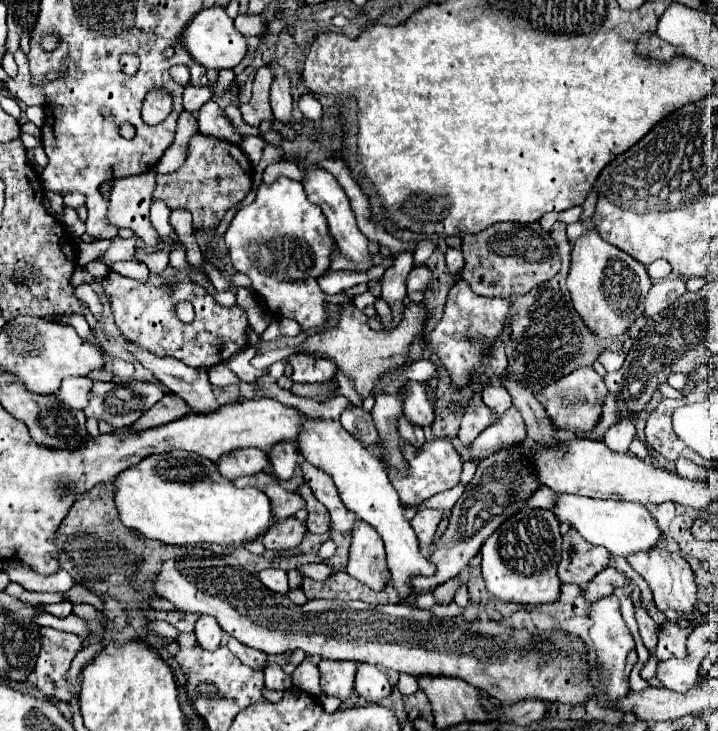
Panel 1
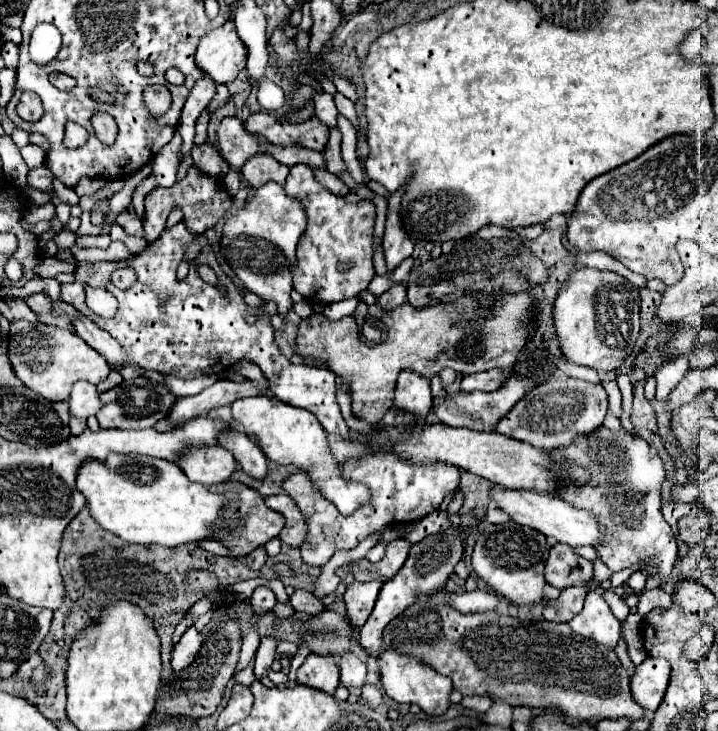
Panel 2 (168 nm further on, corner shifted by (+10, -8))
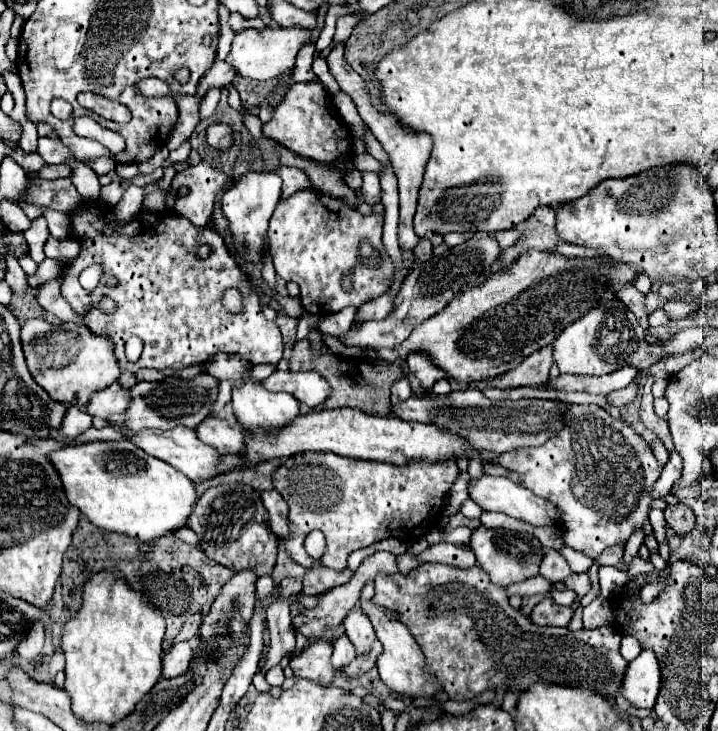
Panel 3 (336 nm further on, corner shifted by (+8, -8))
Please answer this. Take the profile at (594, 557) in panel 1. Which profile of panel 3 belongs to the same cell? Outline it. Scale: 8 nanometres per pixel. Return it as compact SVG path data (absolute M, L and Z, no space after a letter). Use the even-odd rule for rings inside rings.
M549 550L541 562L541 576L547 578L551 584L559 584L565 578L569 578L573 572L567 564L567 560L563 558L563 554L559 550Z

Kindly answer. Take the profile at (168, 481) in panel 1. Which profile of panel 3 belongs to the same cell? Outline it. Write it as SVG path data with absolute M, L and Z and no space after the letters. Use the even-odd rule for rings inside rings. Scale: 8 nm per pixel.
M87 442L51 454L61 474L65 494L95 526L107 532L127 534L141 542L167 536L183 526L193 514L195 484L171 464L149 456L133 442Z

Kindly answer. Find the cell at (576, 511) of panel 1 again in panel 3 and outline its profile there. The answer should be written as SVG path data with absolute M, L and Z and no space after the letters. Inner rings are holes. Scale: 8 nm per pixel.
M483 474L479 480L469 484L469 496L471 500L475 500L483 510L489 512L503 512L511 518L523 520L531 526L555 526L559 524L559 510L555 504L531 494L531 490L517 486L515 482L511 482L505 476L491 476L491 474Z

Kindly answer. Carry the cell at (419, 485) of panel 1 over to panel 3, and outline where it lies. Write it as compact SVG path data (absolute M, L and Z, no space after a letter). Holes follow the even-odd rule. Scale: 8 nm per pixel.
M303 452L287 458L273 474L275 490L289 504L289 528L291 538L285 540L287 554L301 564L303 568L313 566L313 558L303 550L303 540L311 530L321 530L327 538L325 554L321 556L321 564L343 572L347 568L347 556L353 550L371 546L383 538L399 538L407 544L421 538L425 530L429 530L431 520L441 512L443 496L449 492L453 482L459 476L459 468L455 460L447 462L409 462L405 466L385 464L385 462L369 462L369 460L351 460L343 456L335 456L331 452Z

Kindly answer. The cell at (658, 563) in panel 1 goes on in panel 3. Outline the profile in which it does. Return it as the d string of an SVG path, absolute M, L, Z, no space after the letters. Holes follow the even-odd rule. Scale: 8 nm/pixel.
M571 404L565 418L567 418L565 428L557 434L557 438L551 438L537 448L519 448L505 452L501 454L499 462L503 468L517 472L521 476L521 484L527 490L553 502L563 512L561 536L565 544L597 560L603 550L613 548L617 544L625 544L635 530L643 528L649 522L647 514L653 502L651 492L663 466L651 452L649 444L625 420L611 418L603 408L595 404L587 406Z

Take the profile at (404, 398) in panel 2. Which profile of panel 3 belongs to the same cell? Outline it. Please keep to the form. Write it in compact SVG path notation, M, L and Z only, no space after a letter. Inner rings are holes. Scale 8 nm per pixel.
M419 352L409 354L407 366L409 366L409 372L419 380L419 384L423 386L425 392L431 392L433 384L435 384L439 378L445 376L443 370L439 370L437 366L433 366L433 364L427 360L427 356L423 356L423 354L419 354Z

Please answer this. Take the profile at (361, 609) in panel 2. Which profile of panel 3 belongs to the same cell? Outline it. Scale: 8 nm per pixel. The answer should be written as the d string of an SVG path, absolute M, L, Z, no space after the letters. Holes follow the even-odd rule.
M355 606L347 612L343 626L345 626L345 632L347 632L349 640L353 642L357 654L363 654L371 648L371 644L375 640L375 630L371 626L371 620L367 618L367 614L363 614L363 610L359 606Z

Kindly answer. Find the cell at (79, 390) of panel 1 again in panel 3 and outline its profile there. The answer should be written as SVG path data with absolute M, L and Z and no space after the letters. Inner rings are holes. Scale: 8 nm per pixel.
M117 382L107 386L107 390L97 390L95 394L91 394L91 402L85 404L85 410L91 416L99 416L99 418L109 418L113 414L121 414L125 412L129 404L129 390L121 388Z

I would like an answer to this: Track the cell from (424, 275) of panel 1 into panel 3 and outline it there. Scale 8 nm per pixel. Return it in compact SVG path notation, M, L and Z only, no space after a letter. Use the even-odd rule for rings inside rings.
M389 292L373 298L371 302L365 302L361 308L359 308L359 314L357 314L357 320L383 320L387 318L387 314L393 310L395 306L395 296L391 296Z

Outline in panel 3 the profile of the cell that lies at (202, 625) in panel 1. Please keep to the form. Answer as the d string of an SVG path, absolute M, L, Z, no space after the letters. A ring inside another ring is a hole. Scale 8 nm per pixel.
M189 640L173 644L173 648L163 656L163 678L175 678L187 672L193 660L193 644Z

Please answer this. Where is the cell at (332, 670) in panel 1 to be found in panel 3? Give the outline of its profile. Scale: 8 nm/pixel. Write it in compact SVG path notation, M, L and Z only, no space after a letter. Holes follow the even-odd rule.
M319 640L307 646L299 656L291 660L291 670L299 678L309 678L319 684L329 684L335 678L335 670L331 666L333 646L325 640Z

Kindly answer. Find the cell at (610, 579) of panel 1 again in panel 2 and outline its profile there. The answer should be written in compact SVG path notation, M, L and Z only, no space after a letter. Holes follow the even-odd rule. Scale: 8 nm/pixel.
M573 586L573 588L561 590L557 600L549 600L545 604L543 618L549 622L569 622L583 610L585 596L587 596L587 592L583 590L583 586Z

